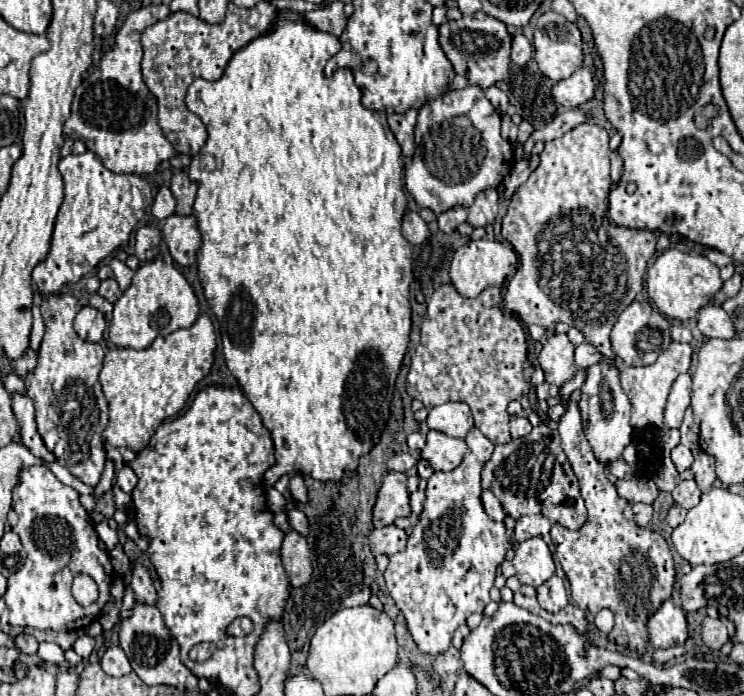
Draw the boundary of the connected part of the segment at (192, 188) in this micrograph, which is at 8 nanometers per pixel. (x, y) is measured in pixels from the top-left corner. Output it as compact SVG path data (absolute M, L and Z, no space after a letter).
M176 172L170 184L170 190L176 198L176 214L178 216L190 216L192 204L196 198L196 184L188 180L186 172Z

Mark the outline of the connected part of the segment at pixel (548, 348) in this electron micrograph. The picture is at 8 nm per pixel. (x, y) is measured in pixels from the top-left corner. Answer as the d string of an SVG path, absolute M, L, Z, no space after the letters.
M552 334L538 354L538 364L544 370L546 382L560 388L578 370L578 366L574 364L574 344L566 334Z

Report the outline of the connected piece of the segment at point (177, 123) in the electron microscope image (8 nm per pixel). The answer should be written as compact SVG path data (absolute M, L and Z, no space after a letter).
M230 2L226 18L220 24L208 24L186 12L174 12L142 32L144 82L158 98L158 126L176 152L196 156L208 138L204 122L200 122L200 118L196 118L196 114L192 114L184 104L186 88L196 78L218 80L232 54L256 36L264 34L274 16L276 6L270 2L258 2L254 8L238 8Z

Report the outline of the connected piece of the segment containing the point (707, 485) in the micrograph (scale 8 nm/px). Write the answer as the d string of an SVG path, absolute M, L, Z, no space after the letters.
M701 449L693 452L693 456L694 464L692 464L690 470L692 470L694 480L696 480L696 484L700 486L700 490L706 492L706 490L710 490L712 484L716 482L716 472L714 472L716 464L714 464L714 458Z

